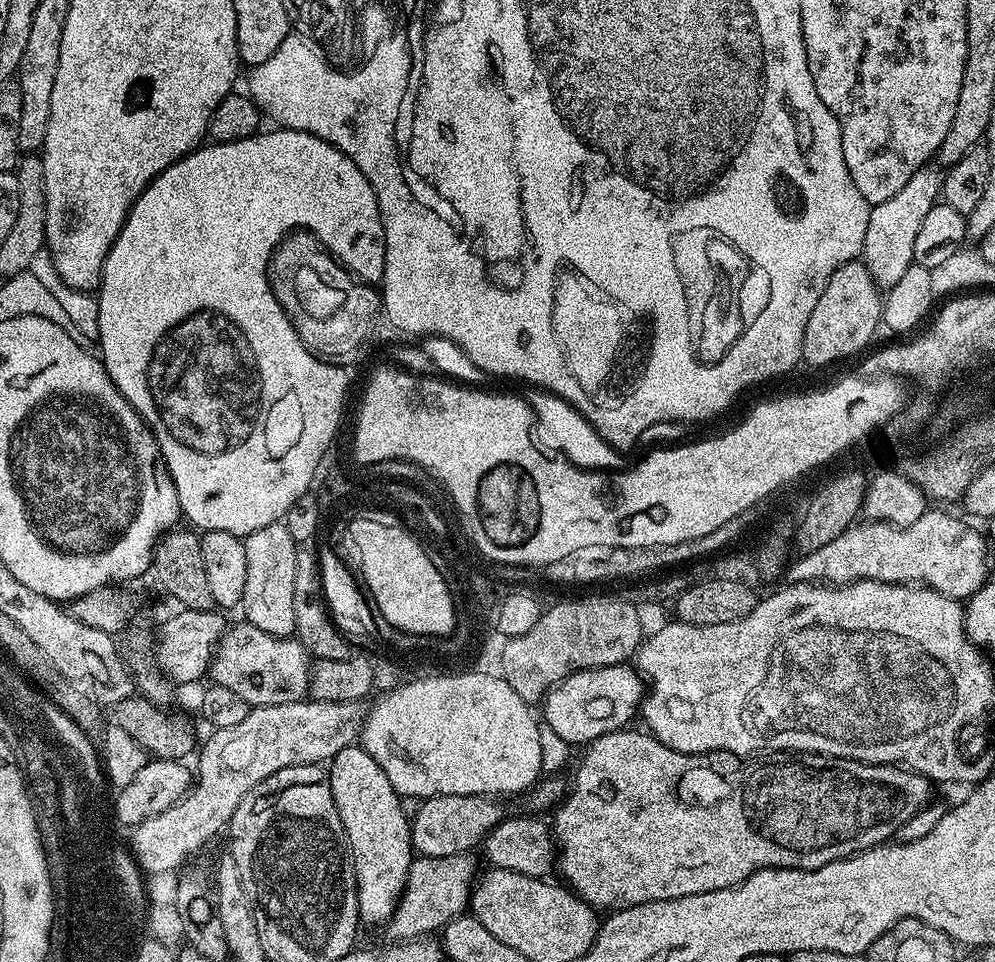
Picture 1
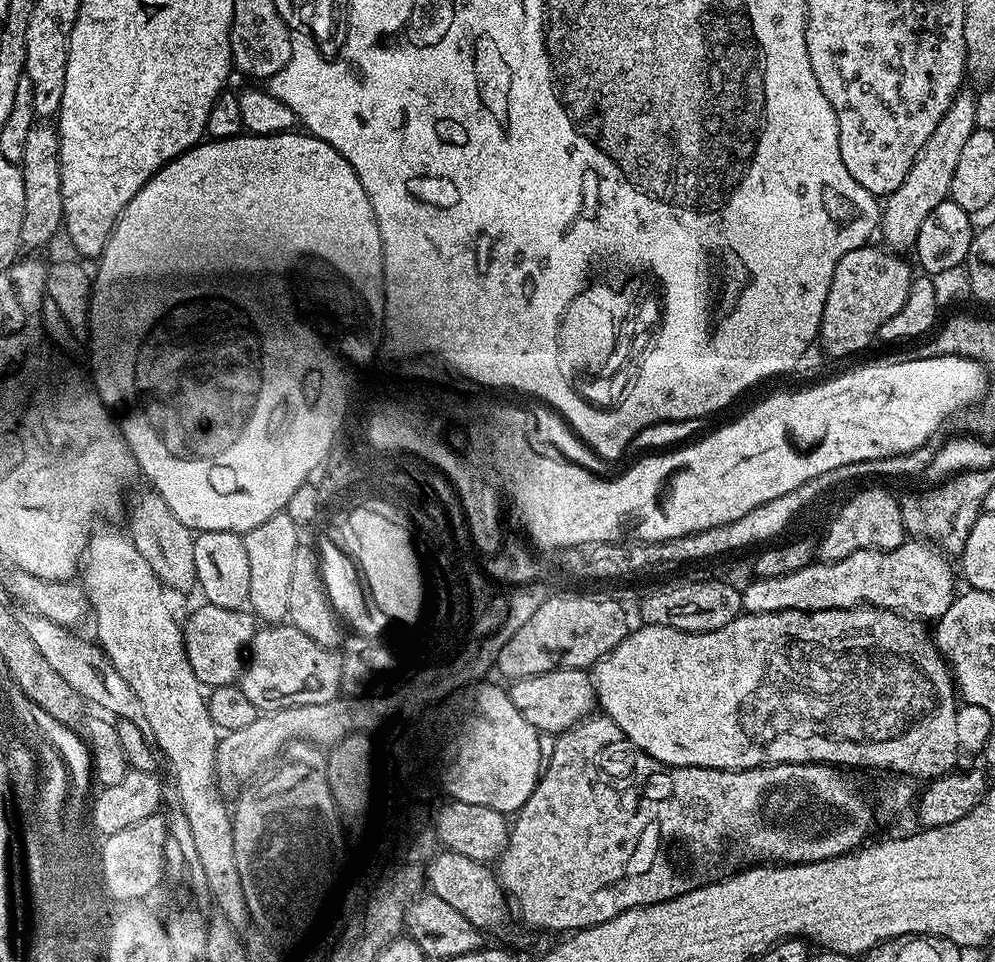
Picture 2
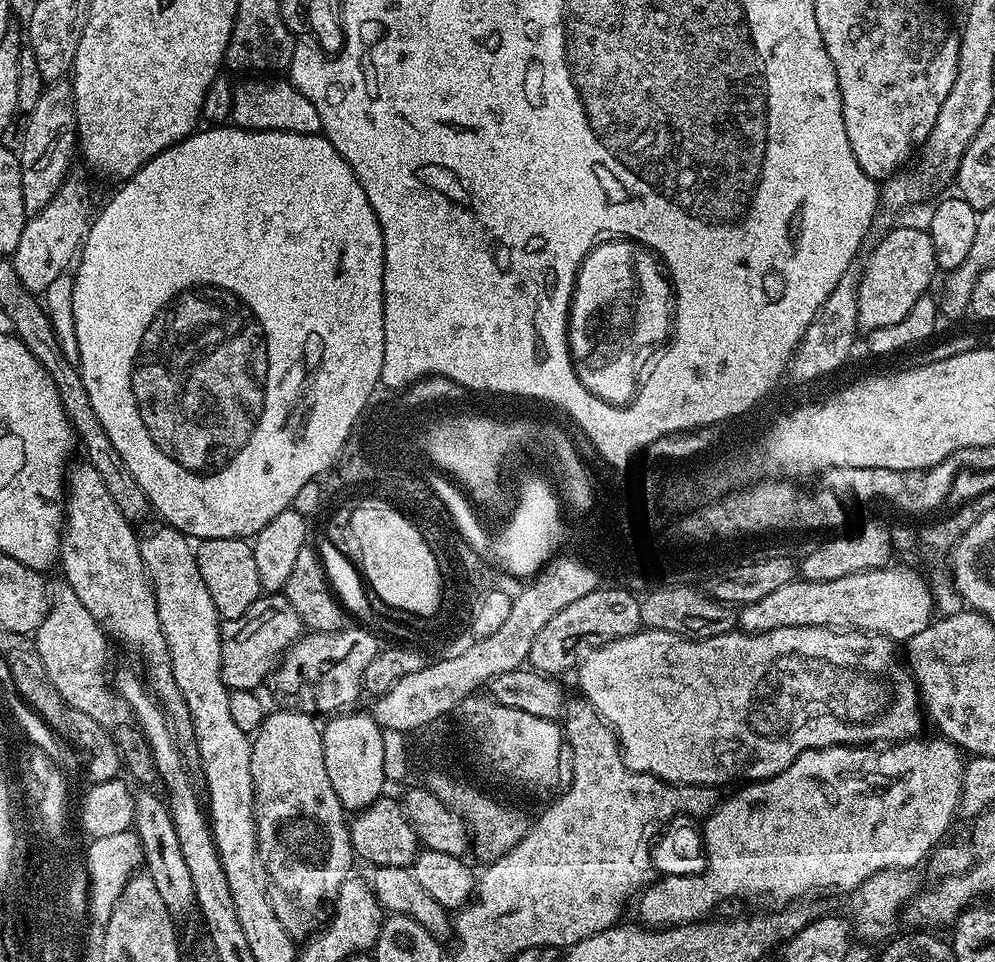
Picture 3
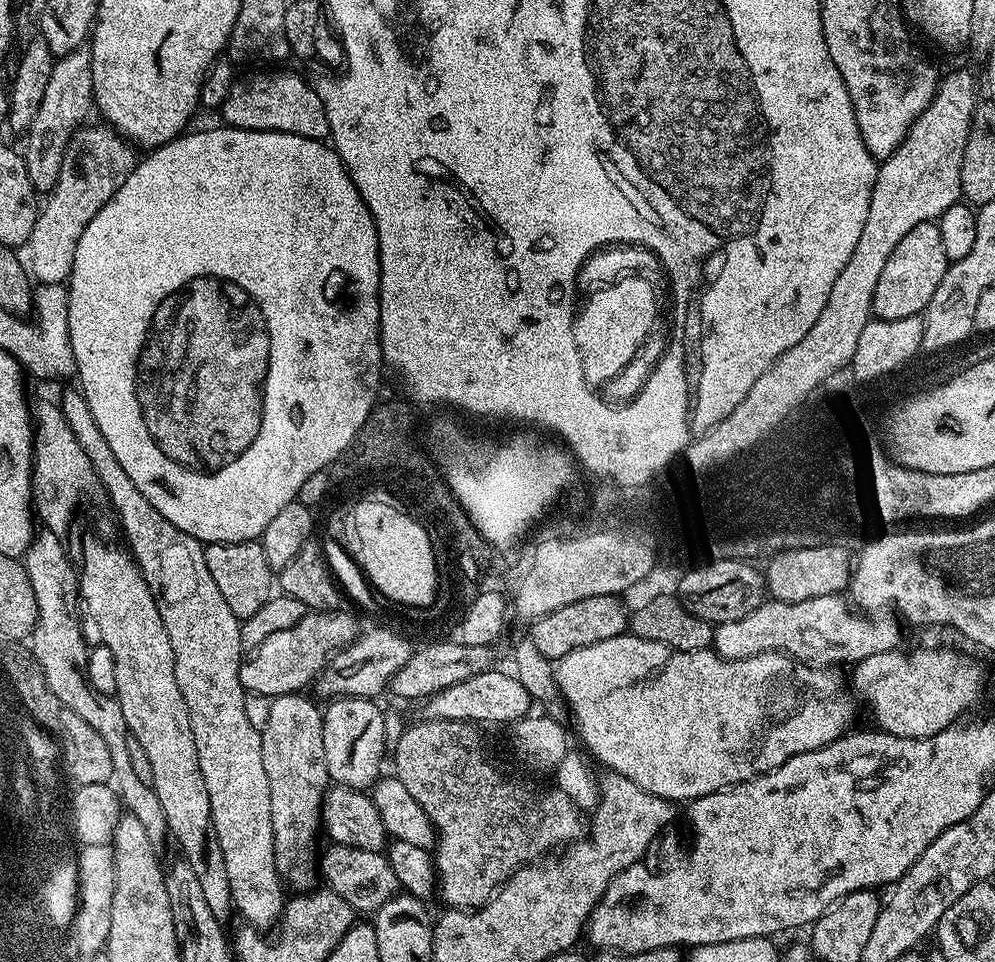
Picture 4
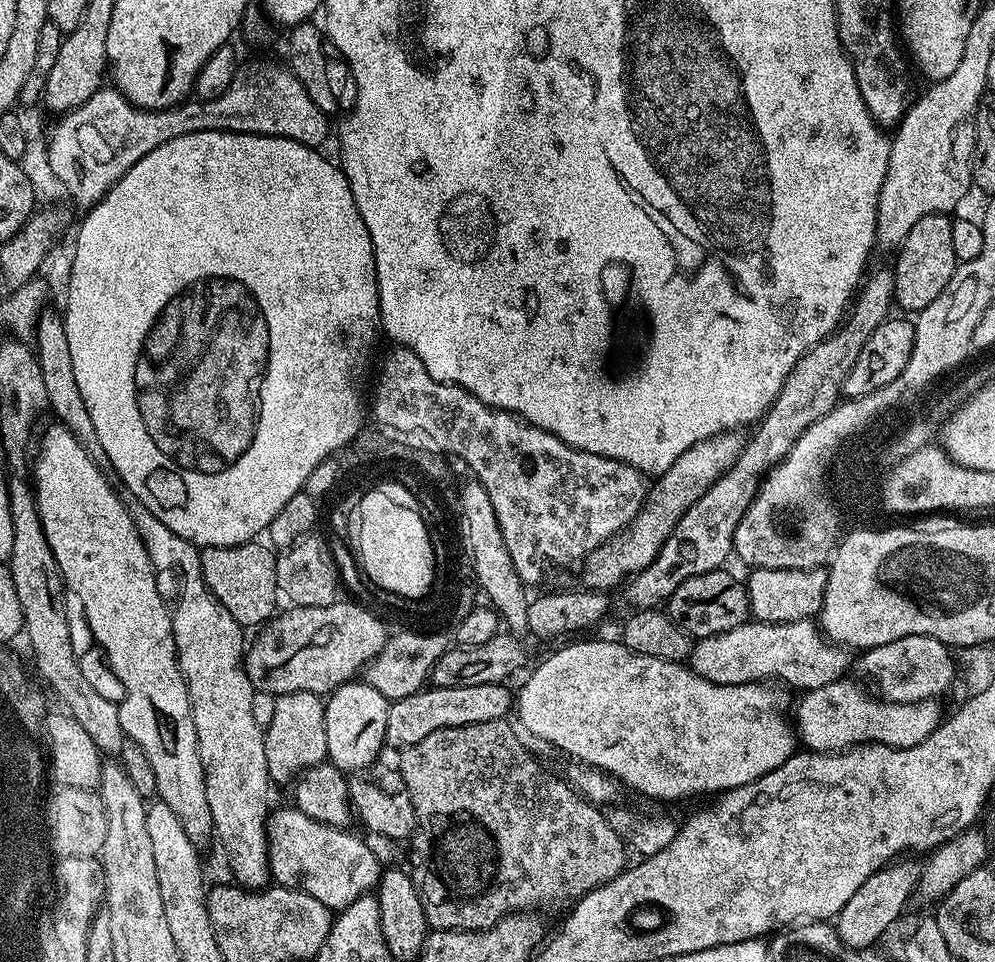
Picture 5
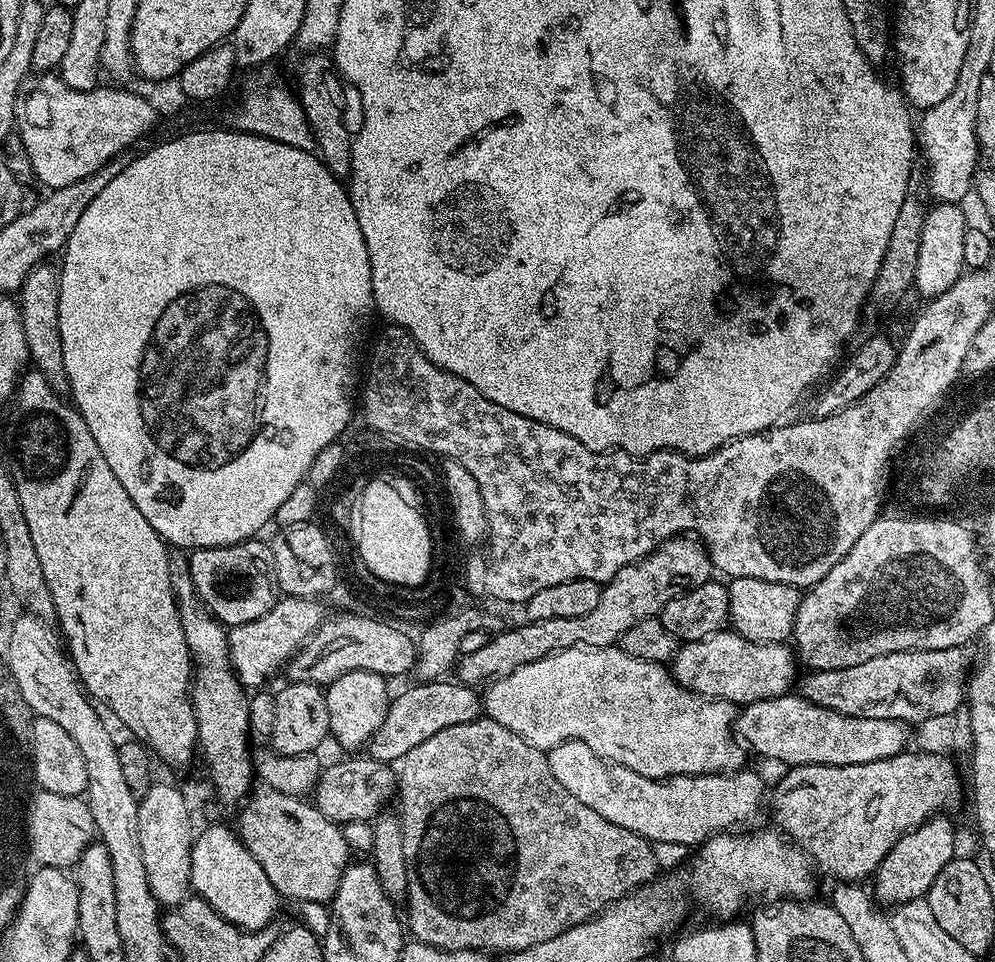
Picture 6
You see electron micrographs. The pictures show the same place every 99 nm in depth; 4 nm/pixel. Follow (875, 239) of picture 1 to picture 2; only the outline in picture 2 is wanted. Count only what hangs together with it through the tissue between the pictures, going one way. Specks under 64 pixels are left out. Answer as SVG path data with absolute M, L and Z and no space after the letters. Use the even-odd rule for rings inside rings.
M968 90L961 91L950 110L942 114L942 122L934 126L934 134L926 138L926 146L918 150L918 158L914 158L914 166L910 166L910 174L906 174L902 186L898 186L898 190L894 190L883 201L878 228L882 236L884 232L883 243L889 249L911 249L918 238L918 230L922 230L922 222L926 222L926 214L930 214L930 210L934 210L934 206L938 206L943 200L949 199L948 191L950 182L954 182L958 158L976 127L976 100Z

